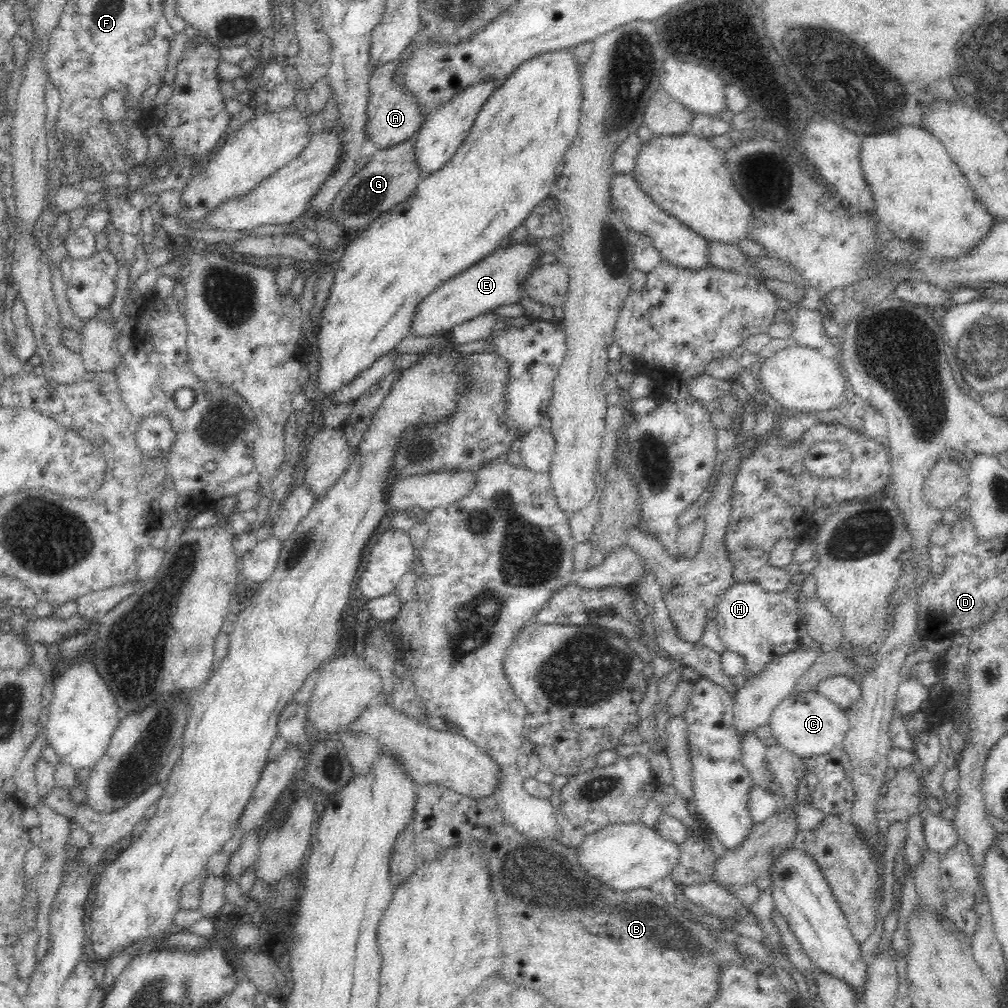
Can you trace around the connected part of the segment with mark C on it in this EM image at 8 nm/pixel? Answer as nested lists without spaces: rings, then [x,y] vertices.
[[[816,690],[797,691],[778,703],[770,715],[767,727],[778,745],[805,759],[826,755],[833,748],[842,746],[846,731],[849,729],[849,718],[845,710]]]

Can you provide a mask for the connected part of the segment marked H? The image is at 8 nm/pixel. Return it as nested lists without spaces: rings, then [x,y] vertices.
[[[805,574],[793,576],[787,588],[782,592],[770,592],[759,584],[753,582],[732,583],[722,591],[722,596],[715,602],[714,610],[717,611],[714,622],[717,625],[717,632],[726,649],[738,652],[744,657],[745,670],[742,673],[748,678],[758,674],[768,664],[772,657],[793,651],[800,647],[811,647],[818,645],[808,635],[804,618],[799,614],[797,594],[801,589]]]

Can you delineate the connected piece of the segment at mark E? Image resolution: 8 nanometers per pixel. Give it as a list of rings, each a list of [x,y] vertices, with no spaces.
[[[525,242],[510,245],[506,249],[496,249],[492,251],[489,255],[486,255],[482,260],[479,260],[476,264],[473,264],[472,266],[469,266],[465,271],[459,272],[457,275],[454,275],[452,278],[449,278],[446,280],[446,282],[443,282],[438,288],[435,288],[434,292],[430,292],[428,296],[424,300],[420,300],[420,303],[418,303],[415,306],[415,311],[410,323],[409,332],[413,336],[426,336],[426,334],[439,334],[444,332],[448,332],[449,329],[451,329],[453,326],[456,326],[456,324],[464,322],[465,320],[468,320],[469,318],[488,313],[489,310],[492,310],[493,308],[496,308],[497,306],[502,306],[504,304],[518,304],[519,299],[524,298],[522,297],[522,287],[520,287],[520,283],[523,281],[523,278],[532,270],[534,269],[534,260],[536,258],[537,254],[542,253],[542,251],[537,252],[534,247],[527,247],[525,245]]]

